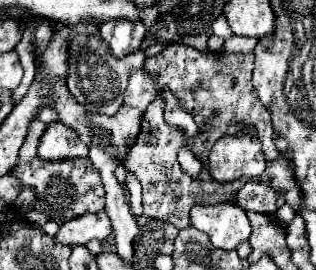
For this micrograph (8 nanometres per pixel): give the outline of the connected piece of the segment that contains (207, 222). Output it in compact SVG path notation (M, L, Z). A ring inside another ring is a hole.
M223 202L215 206L193 206L191 224L205 232L215 248L235 250L251 234L249 218L237 204Z

